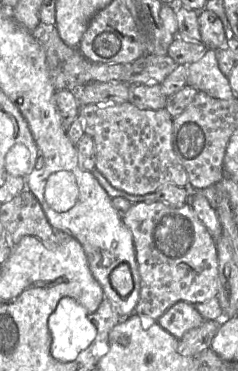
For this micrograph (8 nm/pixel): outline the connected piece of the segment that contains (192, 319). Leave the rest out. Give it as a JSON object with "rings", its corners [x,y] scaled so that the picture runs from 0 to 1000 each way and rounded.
{"rings":[[[756,811],[718,825],[655,868],[756,916],[786,892],[840,879],[857,865],[811,819]]]}

